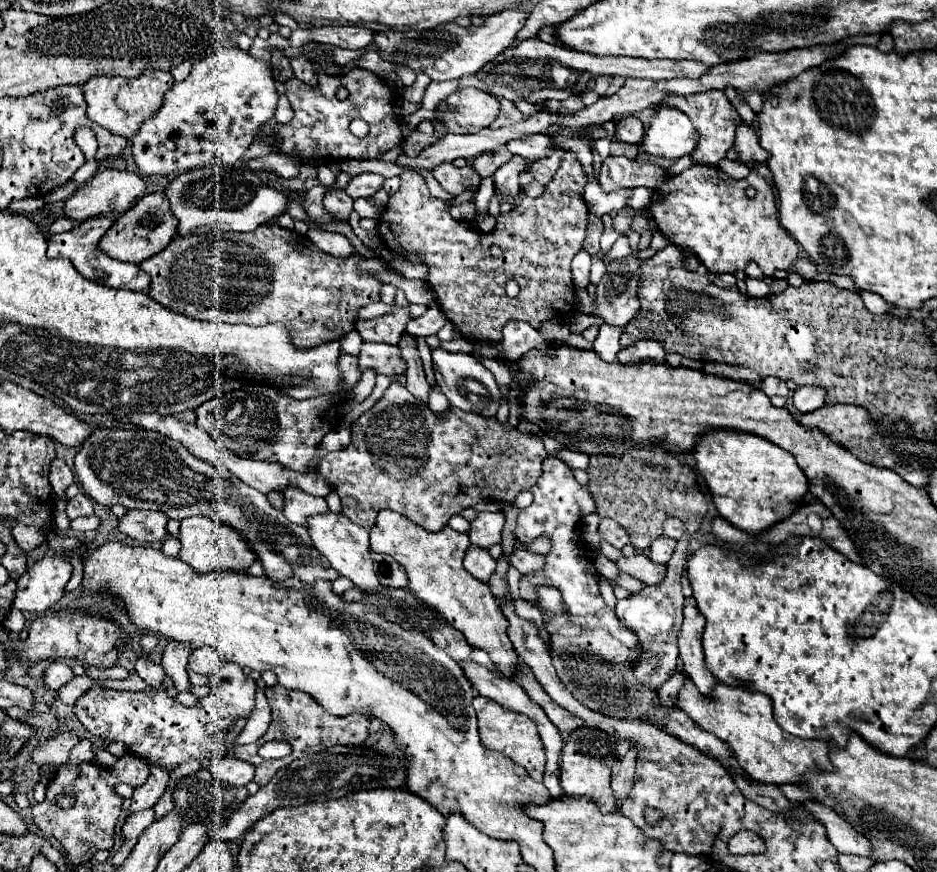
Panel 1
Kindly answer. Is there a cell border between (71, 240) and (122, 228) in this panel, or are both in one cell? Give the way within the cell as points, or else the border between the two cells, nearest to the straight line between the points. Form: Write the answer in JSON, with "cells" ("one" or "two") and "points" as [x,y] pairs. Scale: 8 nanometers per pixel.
{"cells":"two","points":[[114,220],[113,226],[103,235],[97,247],[114,260],[139,265]]}

